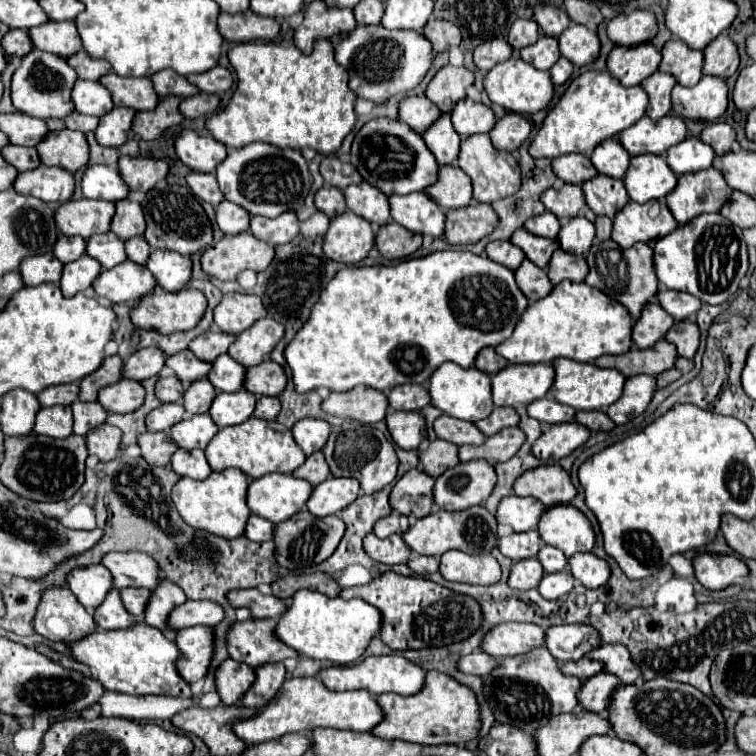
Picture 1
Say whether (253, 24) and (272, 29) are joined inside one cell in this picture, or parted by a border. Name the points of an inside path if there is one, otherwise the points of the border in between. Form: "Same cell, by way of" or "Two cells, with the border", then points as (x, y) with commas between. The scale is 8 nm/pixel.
Same cell, by way of (263, 22)

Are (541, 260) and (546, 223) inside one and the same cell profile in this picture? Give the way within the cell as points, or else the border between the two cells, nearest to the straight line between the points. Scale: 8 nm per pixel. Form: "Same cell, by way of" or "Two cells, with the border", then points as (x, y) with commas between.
Two cells, with the border (523, 228), (527, 229), (530, 233), (533, 233), (538, 237), (557, 240)

